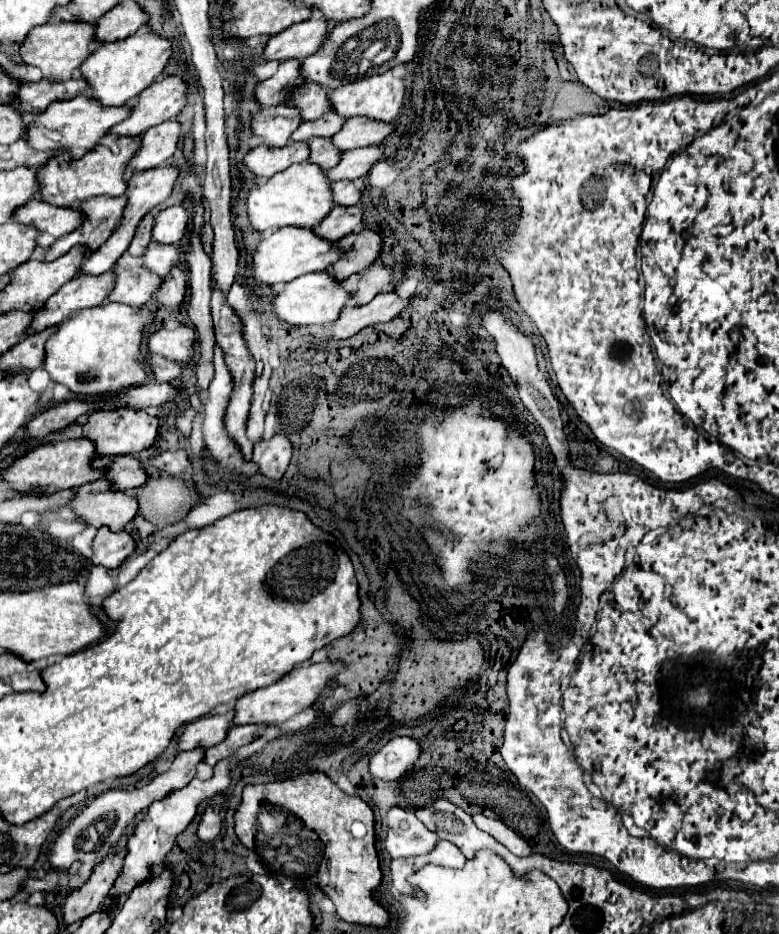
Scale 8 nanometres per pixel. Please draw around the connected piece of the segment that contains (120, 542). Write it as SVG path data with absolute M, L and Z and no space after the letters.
M100 527L98 535L92 543L94 565L104 565L108 569L116 569L128 559L132 553L136 553L136 539L128 531L108 531L108 527Z

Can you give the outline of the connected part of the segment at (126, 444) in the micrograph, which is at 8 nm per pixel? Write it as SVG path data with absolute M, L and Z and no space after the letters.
M132 407L96 411L82 425L84 437L88 437L96 443L98 455L126 455L126 453L138 455L140 451L148 449L154 443L154 439L158 435L158 427L160 427L158 417L150 417L144 409L132 409Z

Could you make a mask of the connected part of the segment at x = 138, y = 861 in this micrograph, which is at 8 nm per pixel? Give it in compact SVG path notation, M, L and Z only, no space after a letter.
M222 761L214 767L214 775L208 779L208 781L200 781L198 777L192 779L186 787L182 789L176 789L176 791L170 791L168 797L152 803L148 807L148 811L142 815L142 819L138 821L136 825L136 831L134 835L130 837L128 841L128 853L126 853L126 859L124 859L124 865L122 865L122 873L120 877L116 879L112 891L108 893L108 899L112 897L122 897L122 895L128 895L136 885L140 885L142 881L146 881L152 873L152 867L154 865L162 865L164 857L172 851L172 845L176 841L176 837L190 825L190 821L196 817L198 813L198 805L200 803L206 803L210 799L214 799L216 795L224 793L230 783L232 783L232 771L236 769L238 763L230 763L230 761Z

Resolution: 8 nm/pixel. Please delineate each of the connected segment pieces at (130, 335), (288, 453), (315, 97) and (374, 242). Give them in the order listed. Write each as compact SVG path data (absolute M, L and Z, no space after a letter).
M110 301L78 311L46 341L44 369L50 373L52 381L70 387L76 395L88 397L114 395L134 385L142 385L150 373L142 353L142 339L152 325L156 325L156 311L146 307L136 309Z
M276 433L270 439L254 443L252 461L258 463L260 473L272 479L280 479L292 459L292 443L284 433Z
M304 83L292 91L292 99L288 103L302 109L304 121L320 119L320 115L332 111L332 107L328 107L328 91L330 89L320 87L320 83Z
M362 229L360 233L346 235L336 245L344 251L344 259L334 265L336 279L346 279L348 275L372 265L382 253L382 237L372 229Z

